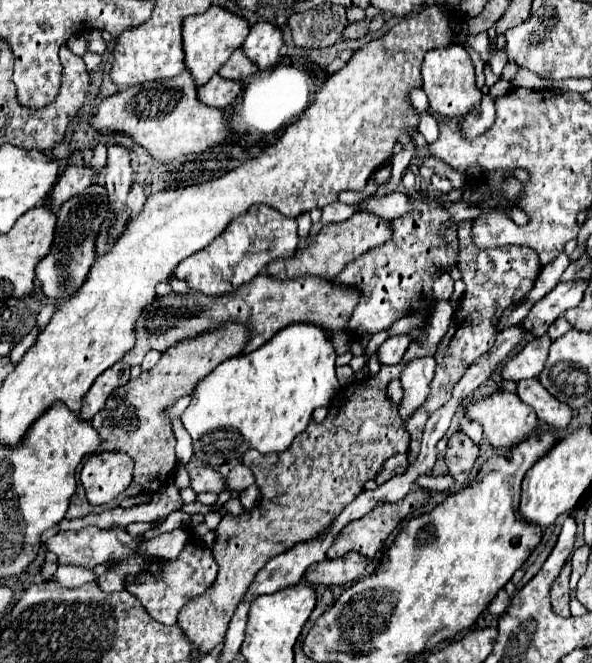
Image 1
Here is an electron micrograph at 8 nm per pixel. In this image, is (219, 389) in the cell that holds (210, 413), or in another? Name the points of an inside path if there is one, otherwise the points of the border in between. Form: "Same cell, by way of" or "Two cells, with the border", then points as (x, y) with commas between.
Same cell, by way of (218, 401)

